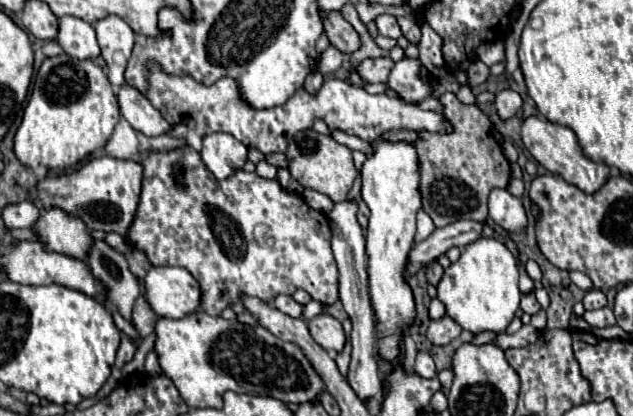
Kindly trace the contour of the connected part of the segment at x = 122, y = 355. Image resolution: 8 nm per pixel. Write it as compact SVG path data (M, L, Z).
M123 335L123 339L121 339L121 347L119 347L119 351L117 351L115 367L117 367L117 369L121 369L125 363L129 363L129 361L133 359L135 351L137 351L137 345L133 343L133 339L131 339L131 337L127 337L127 335Z

